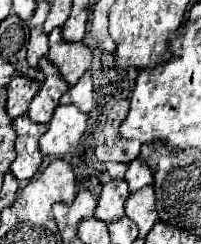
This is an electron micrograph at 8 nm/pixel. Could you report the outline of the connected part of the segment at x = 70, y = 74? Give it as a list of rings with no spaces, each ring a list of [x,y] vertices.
[[[56,28],[50,32],[50,50],[48,60],[58,66],[62,78],[74,86],[92,64],[92,52],[82,42],[66,42],[62,38],[62,30]]]

